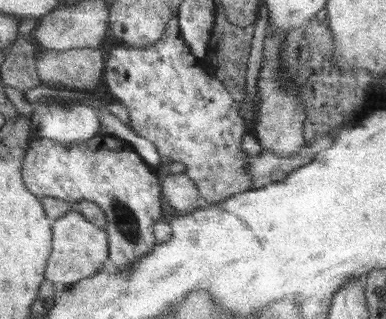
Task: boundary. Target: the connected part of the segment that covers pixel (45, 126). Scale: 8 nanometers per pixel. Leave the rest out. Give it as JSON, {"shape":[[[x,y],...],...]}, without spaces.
{"shape":[[[88,104],[34,105],[31,117],[32,134],[48,137],[61,145],[75,145],[97,137],[102,125],[96,108]]]}

